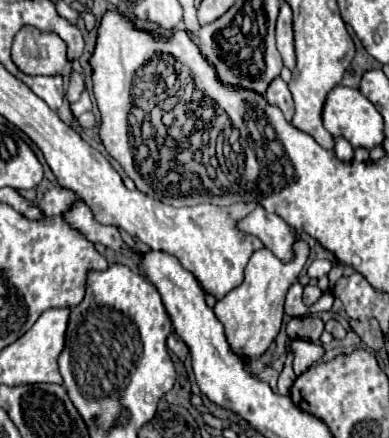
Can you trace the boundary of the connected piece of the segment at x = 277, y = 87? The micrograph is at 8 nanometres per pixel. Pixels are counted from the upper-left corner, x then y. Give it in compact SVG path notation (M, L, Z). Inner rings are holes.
M276 78L268 86L266 100L268 100L268 104L280 108L288 122L292 120L292 116L294 116L294 102L292 102L292 94L290 94L290 90L288 90L288 86L286 86L286 82L282 78Z

